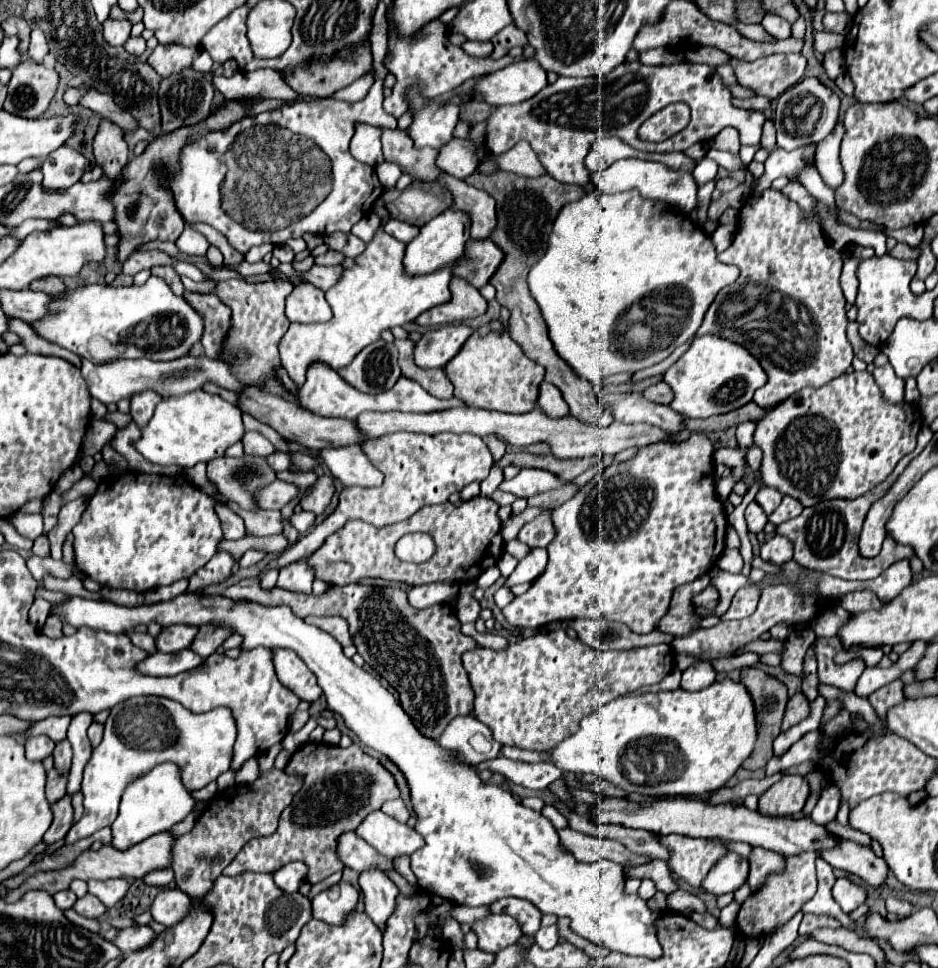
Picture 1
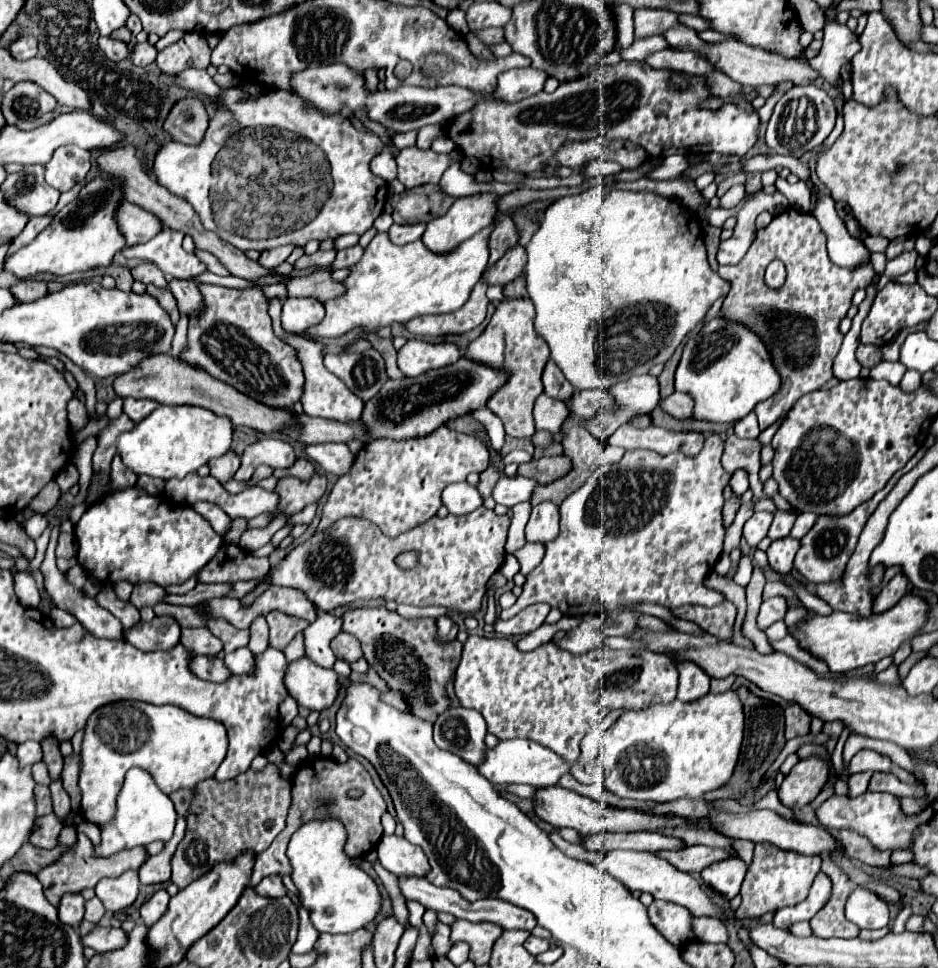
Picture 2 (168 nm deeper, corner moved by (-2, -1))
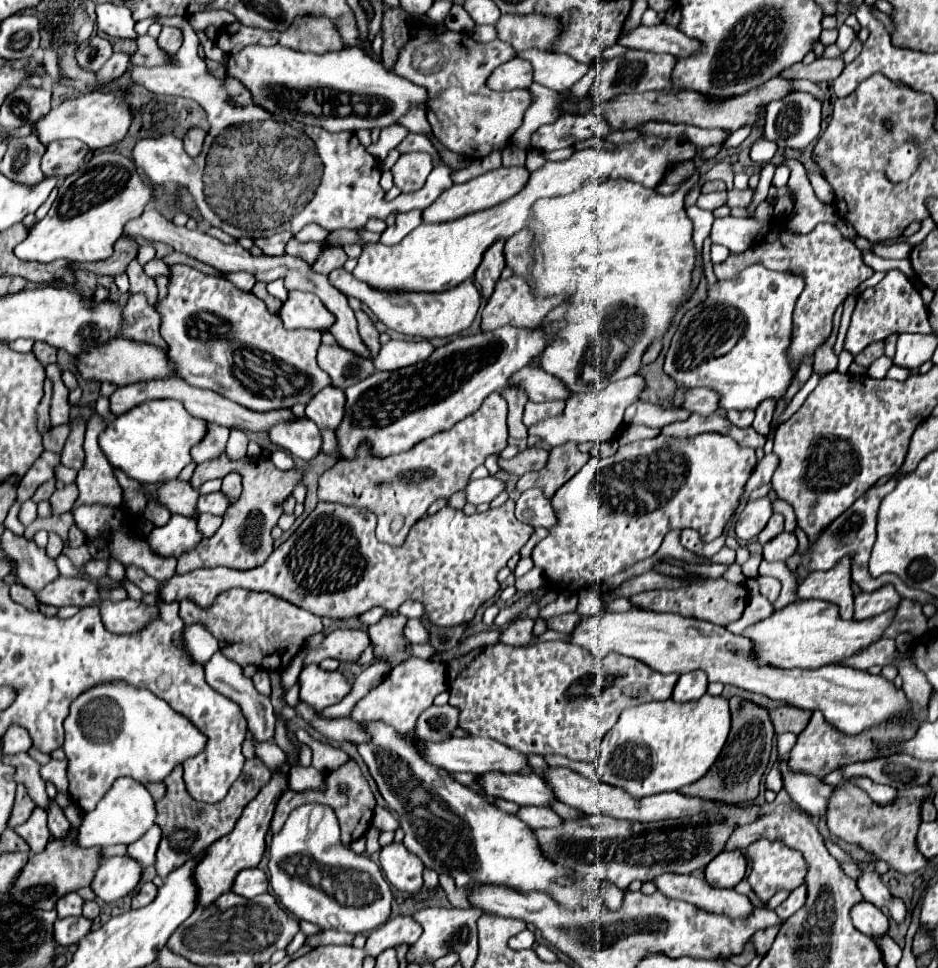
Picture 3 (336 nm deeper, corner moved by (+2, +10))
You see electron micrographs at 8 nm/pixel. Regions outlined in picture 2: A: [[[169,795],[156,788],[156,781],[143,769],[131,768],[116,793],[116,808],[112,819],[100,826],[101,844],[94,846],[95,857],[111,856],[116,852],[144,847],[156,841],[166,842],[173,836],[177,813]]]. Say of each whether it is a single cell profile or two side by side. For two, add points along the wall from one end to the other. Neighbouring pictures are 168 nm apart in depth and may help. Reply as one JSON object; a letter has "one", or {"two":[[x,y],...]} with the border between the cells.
{"A":"one"}

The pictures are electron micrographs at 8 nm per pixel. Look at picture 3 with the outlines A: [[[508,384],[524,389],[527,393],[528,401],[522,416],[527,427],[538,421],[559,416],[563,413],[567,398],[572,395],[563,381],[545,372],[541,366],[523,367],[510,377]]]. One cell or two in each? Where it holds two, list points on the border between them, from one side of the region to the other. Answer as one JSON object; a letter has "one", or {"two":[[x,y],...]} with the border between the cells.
{"A":{"two":[[528,400],[560,399],[565,402]]}}

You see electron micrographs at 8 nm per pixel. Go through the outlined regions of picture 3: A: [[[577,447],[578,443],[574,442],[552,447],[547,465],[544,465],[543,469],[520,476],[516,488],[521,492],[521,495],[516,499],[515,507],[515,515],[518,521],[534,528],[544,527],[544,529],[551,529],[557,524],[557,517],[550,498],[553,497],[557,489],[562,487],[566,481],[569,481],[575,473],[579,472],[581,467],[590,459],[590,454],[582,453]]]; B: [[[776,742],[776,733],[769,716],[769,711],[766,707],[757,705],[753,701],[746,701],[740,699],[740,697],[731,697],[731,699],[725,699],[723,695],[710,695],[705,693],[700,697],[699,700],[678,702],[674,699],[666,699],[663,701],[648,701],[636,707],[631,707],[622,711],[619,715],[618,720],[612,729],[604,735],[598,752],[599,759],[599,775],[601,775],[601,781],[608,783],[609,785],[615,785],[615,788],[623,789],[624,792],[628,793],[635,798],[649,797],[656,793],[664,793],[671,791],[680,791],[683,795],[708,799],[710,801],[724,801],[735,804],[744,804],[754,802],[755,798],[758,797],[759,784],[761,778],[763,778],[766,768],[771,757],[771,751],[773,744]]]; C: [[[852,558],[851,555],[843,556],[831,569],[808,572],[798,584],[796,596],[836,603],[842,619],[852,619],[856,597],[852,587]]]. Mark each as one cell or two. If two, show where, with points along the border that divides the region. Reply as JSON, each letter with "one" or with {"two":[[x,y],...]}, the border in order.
{"A":{"two":[[521,492],[527,488],[538,487],[549,498]]},"B":{"two":[[728,700],[730,728],[721,752],[702,776],[692,783],[677,789]]},"C":"one"}

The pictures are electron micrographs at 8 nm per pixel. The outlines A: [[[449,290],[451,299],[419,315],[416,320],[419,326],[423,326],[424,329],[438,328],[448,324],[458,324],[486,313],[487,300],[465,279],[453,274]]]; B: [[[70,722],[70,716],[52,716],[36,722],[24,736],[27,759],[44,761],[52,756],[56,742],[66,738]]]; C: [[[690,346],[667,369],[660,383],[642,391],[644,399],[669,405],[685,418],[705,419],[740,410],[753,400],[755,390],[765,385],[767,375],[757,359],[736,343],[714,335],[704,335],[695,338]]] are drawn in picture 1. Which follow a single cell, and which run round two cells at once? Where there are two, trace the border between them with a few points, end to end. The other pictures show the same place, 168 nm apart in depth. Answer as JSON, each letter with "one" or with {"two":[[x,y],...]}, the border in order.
{"A":"one","B":{"two":[[25,738],[34,734],[45,733],[55,742]]},"C":{"two":[[661,380],[672,391],[672,398],[669,404]]}}

